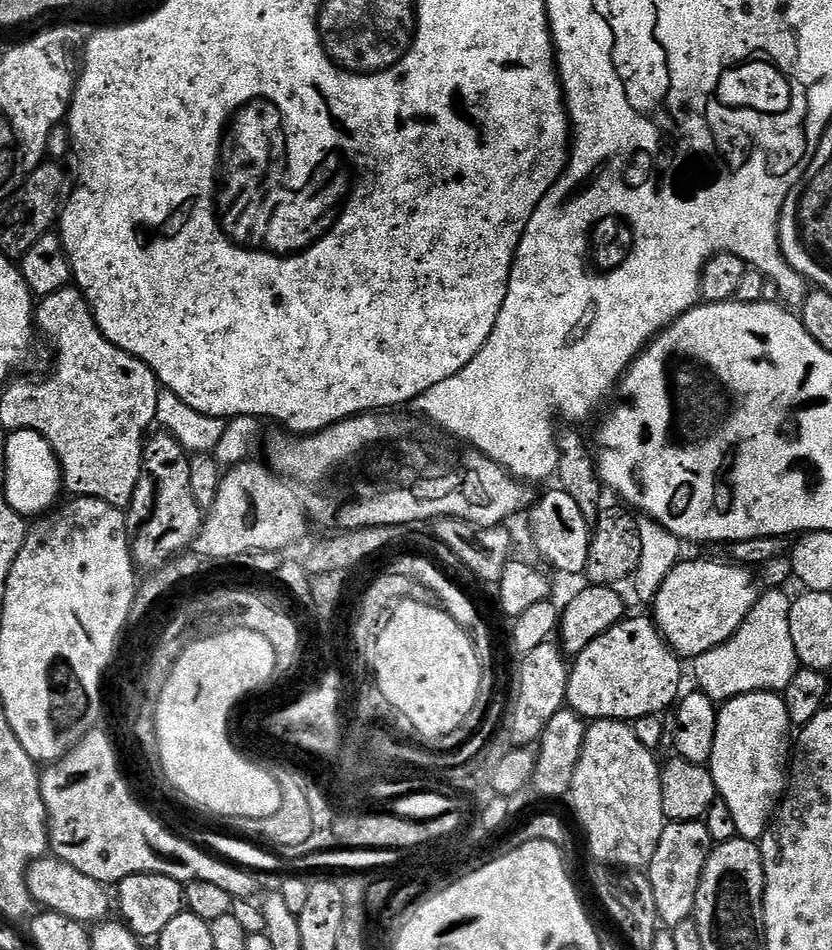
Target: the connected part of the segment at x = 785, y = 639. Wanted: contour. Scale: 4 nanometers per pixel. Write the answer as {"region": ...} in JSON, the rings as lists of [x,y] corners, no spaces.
{"region":[[[753,614],[746,621],[746,630],[741,630],[732,637],[727,644],[720,644],[714,650],[695,657],[696,684],[695,687],[705,692],[709,698],[717,702],[733,700],[742,694],[751,692],[783,693],[786,686],[790,686],[790,678],[798,671],[798,661],[794,650],[794,638],[790,638],[790,618],[787,614],[780,616],[760,616]]]}

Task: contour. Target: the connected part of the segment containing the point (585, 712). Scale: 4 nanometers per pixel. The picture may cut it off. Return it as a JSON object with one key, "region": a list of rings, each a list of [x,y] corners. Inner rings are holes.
{"region":[[[647,615],[631,616],[594,638],[571,661],[566,704],[585,722],[604,719],[634,722],[638,718],[659,716],[667,713],[682,695],[681,657],[664,640],[655,619]]]}

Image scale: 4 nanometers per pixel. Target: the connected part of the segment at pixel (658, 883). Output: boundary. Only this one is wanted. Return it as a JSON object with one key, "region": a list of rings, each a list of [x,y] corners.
{"region":[[[703,820],[694,822],[668,822],[664,825],[654,858],[646,867],[650,886],[654,886],[654,902],[658,906],[661,925],[670,930],[678,922],[693,919],[698,898],[698,886],[702,882],[702,870],[706,870],[708,856],[714,842]]]}

